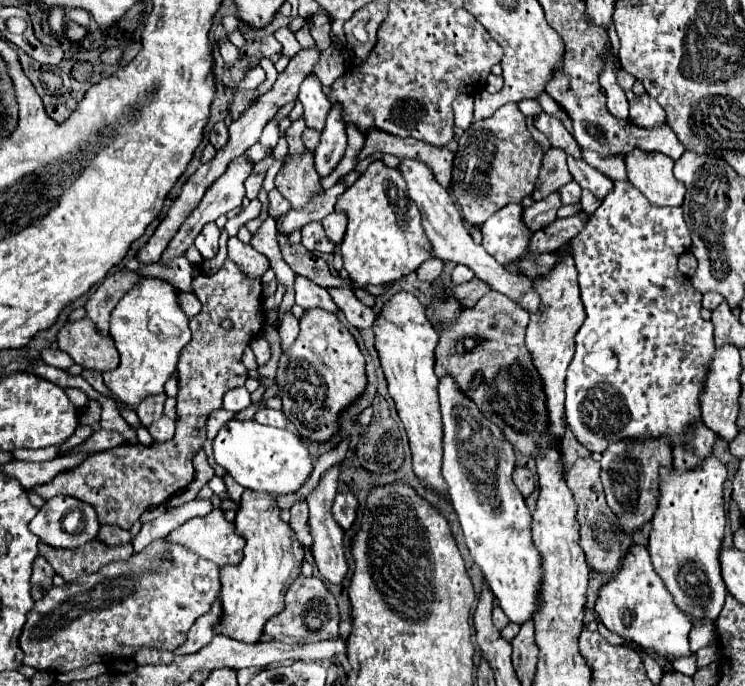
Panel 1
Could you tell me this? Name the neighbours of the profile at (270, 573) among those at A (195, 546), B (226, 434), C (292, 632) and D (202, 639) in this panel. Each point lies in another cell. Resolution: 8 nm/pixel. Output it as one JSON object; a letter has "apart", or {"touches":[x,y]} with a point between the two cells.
{"A":{"touches":[242,550]},"B":{"touches":[261,490]},"C":{"touches":[283,603]},"D":{"touches":[221,615]}}

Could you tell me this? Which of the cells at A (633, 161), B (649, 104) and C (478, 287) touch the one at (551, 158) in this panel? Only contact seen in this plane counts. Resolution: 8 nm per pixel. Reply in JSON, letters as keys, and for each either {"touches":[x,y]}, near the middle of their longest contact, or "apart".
{"A":"apart","B":"apart","C":"apart"}

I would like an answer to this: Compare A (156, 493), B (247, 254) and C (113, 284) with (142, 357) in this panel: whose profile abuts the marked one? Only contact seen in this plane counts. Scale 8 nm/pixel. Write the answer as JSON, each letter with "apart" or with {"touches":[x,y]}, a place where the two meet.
{"A":{"touches":[185,345]},"B":"apart","C":{"touches":[117,304]}}

